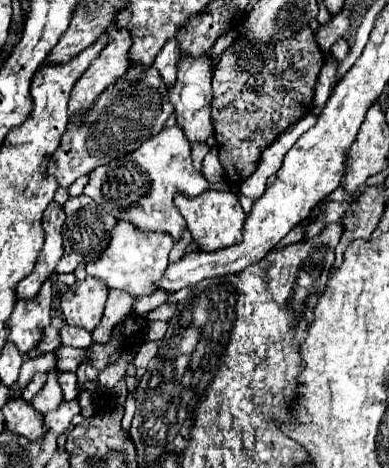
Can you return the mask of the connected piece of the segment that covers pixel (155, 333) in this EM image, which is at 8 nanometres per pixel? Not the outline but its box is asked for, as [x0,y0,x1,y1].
[147,321,167,341]

